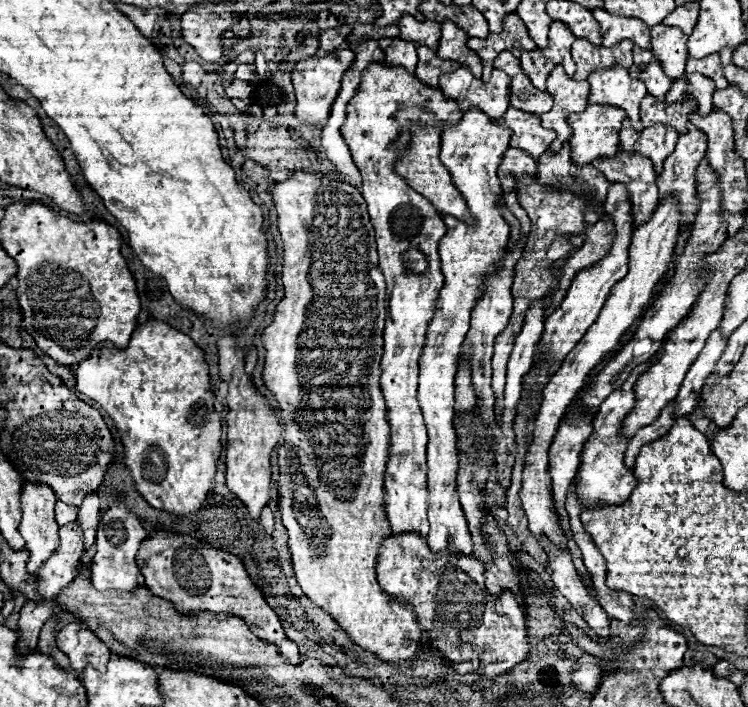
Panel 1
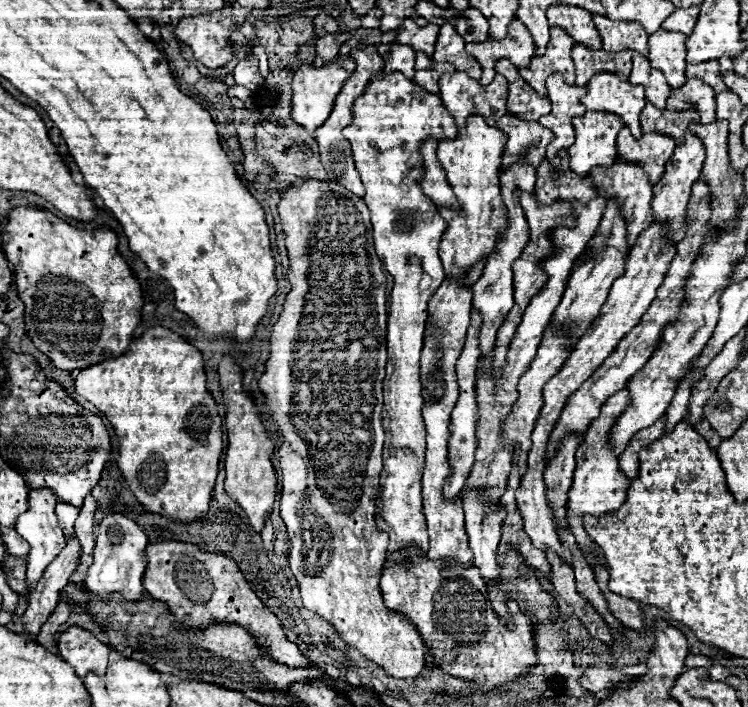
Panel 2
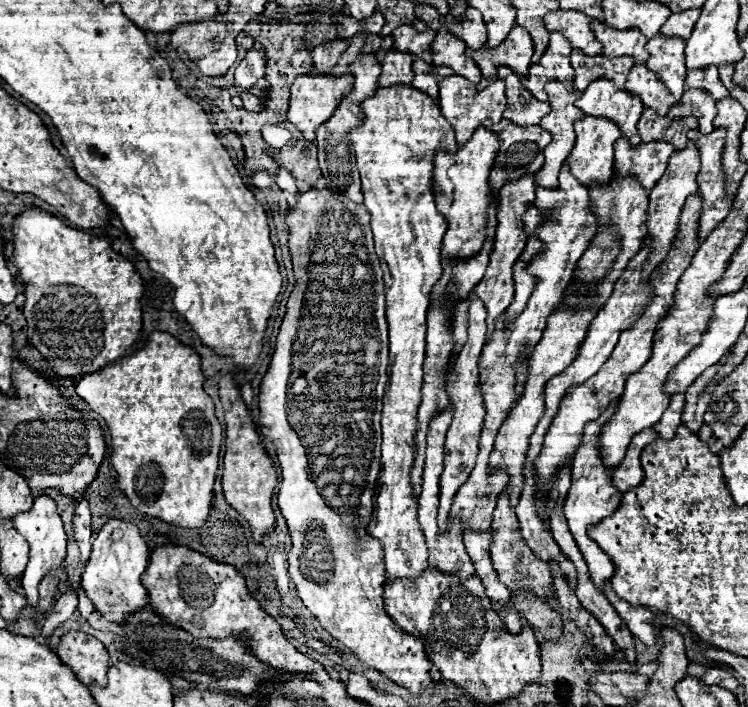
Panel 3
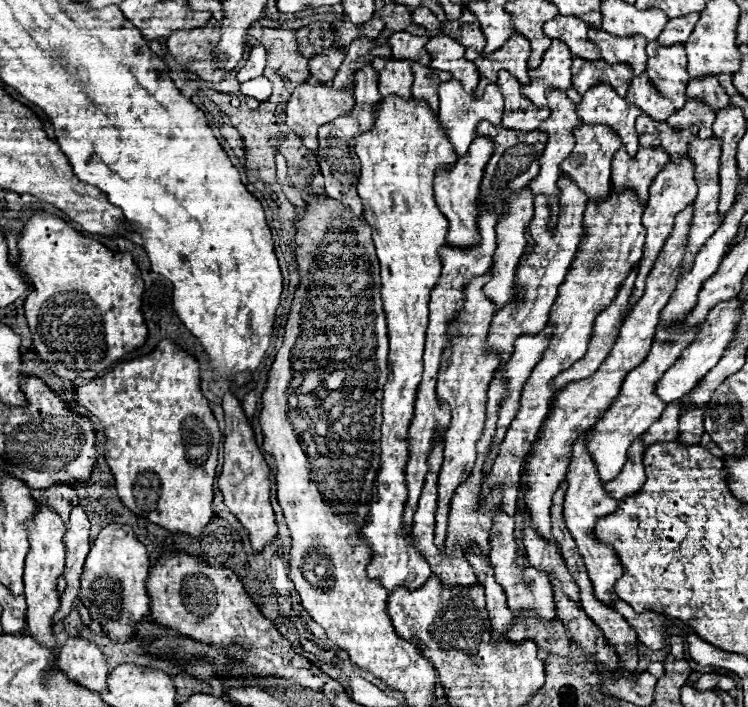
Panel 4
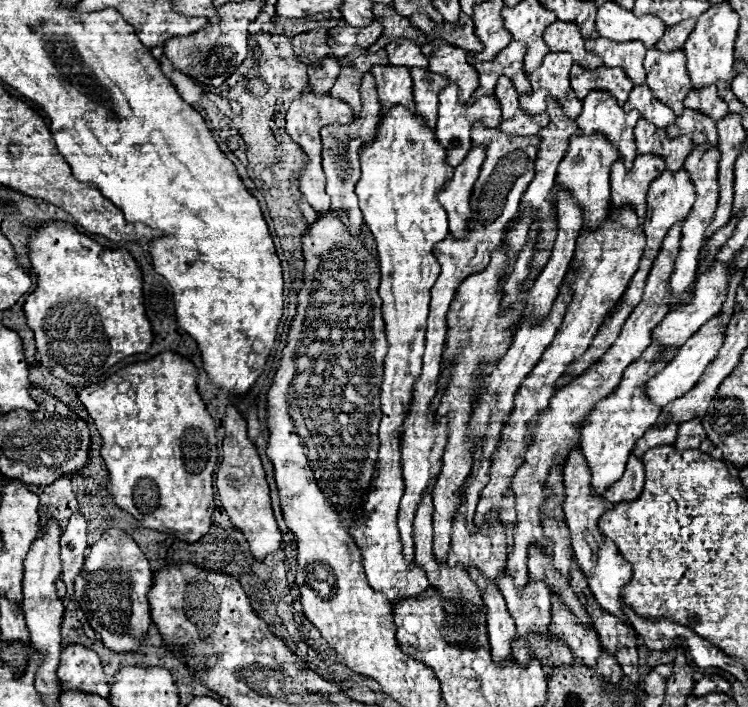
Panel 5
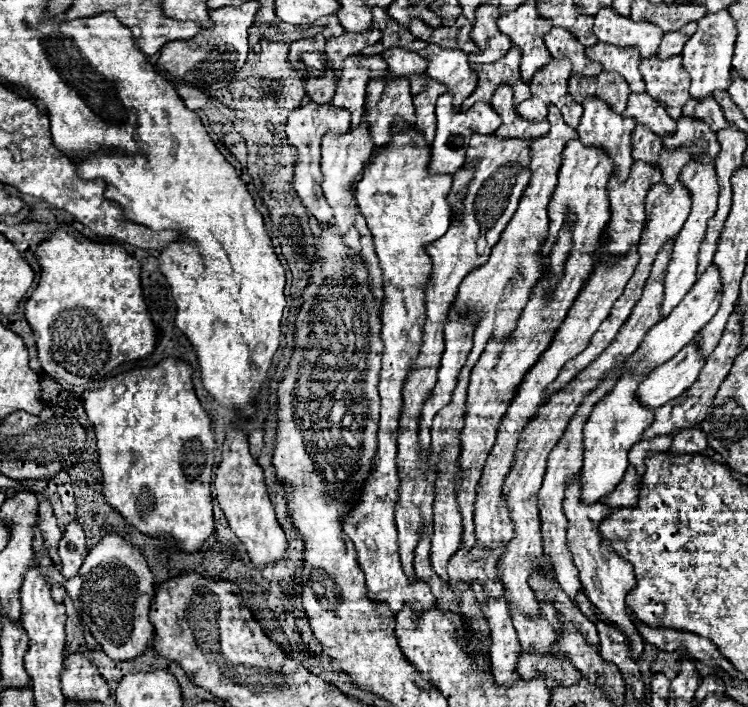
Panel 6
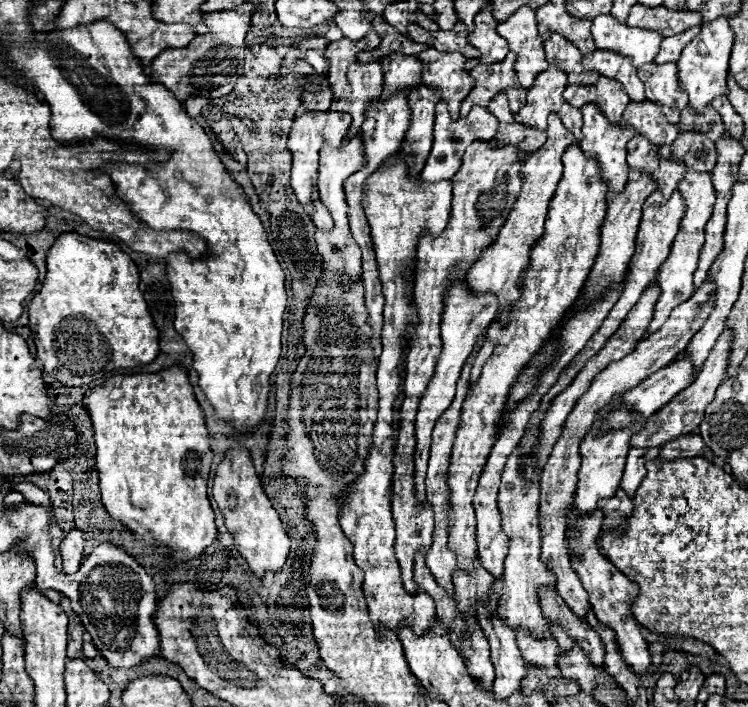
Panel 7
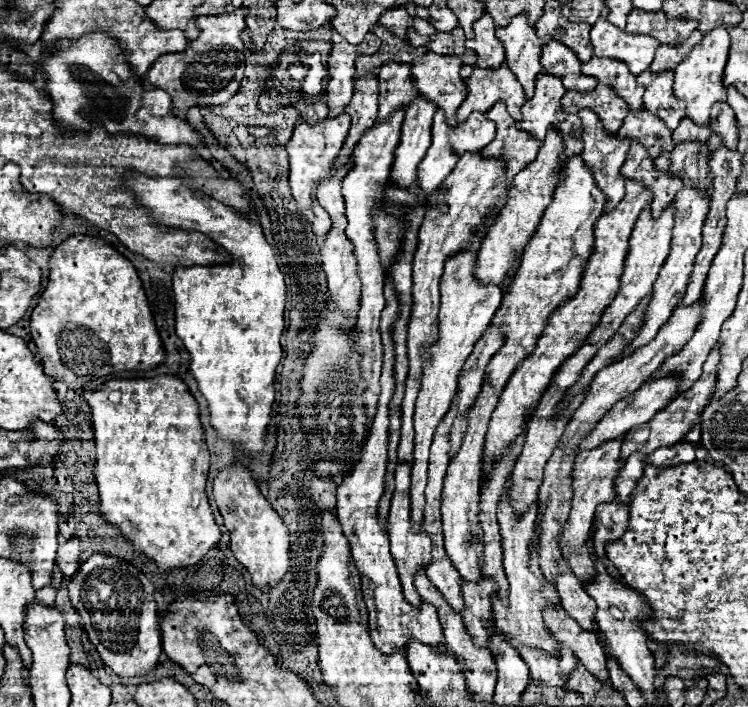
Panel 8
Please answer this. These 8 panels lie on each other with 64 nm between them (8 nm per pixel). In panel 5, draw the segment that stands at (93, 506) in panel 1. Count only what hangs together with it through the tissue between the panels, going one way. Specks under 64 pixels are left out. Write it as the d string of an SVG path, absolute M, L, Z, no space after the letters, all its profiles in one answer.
M80 512L72 514L68 526L62 532L60 546L62 546L62 560L64 560L64 572L62 580L66 584L68 592L74 592L74 580L82 570L84 554L86 554L86 520Z

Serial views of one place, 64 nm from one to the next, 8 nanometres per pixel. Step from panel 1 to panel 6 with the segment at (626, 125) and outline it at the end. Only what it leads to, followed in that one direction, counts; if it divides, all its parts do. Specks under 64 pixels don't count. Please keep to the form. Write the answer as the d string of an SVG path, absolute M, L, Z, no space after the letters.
M638 160L634 162L632 166L632 172L628 176L628 180L620 182L618 180L618 174L614 172L610 182L608 182L608 198L610 198L610 222L606 226L608 234L610 234L610 242L608 242L608 250L614 254L614 256L620 256L620 254L626 254L630 250L632 244L636 244L640 240L640 232L642 232L642 226L646 222L646 214L644 214L644 198L648 194L648 188L652 188L656 182L662 180L662 172L660 172L660 166L652 166L644 160Z

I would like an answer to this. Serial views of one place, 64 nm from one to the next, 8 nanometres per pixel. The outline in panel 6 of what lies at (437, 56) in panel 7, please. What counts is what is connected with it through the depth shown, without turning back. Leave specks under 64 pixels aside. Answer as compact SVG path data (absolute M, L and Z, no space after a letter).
M428 44L428 48L418 52L428 60L426 74L448 86L448 92L454 94L454 106L460 108L464 98L476 90L476 72L468 64L468 54L462 50L444 50L442 46Z

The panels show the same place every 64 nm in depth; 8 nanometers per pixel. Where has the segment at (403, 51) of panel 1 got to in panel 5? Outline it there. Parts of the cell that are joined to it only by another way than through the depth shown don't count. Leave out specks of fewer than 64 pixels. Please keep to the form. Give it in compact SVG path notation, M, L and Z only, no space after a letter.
M386 66L382 80L384 80L384 86L378 88L382 114L394 104L402 104L402 106L406 106L408 110L414 112L410 70L404 70L404 66Z

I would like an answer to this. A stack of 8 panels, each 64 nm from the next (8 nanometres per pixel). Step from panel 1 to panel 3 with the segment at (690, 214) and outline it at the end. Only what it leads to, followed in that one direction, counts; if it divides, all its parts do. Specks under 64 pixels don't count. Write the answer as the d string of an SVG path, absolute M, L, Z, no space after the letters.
M688 140L688 146L684 150L676 150L672 158L668 160L664 176L656 182L656 186L650 190L650 208L648 208L648 230L652 236L652 252L648 256L648 262L644 264L644 278L650 276L650 270L654 270L668 254L672 248L676 234L678 234L678 218L682 212L682 206L688 196L692 196L698 188L696 184L696 174L700 170L700 154L696 146Z

